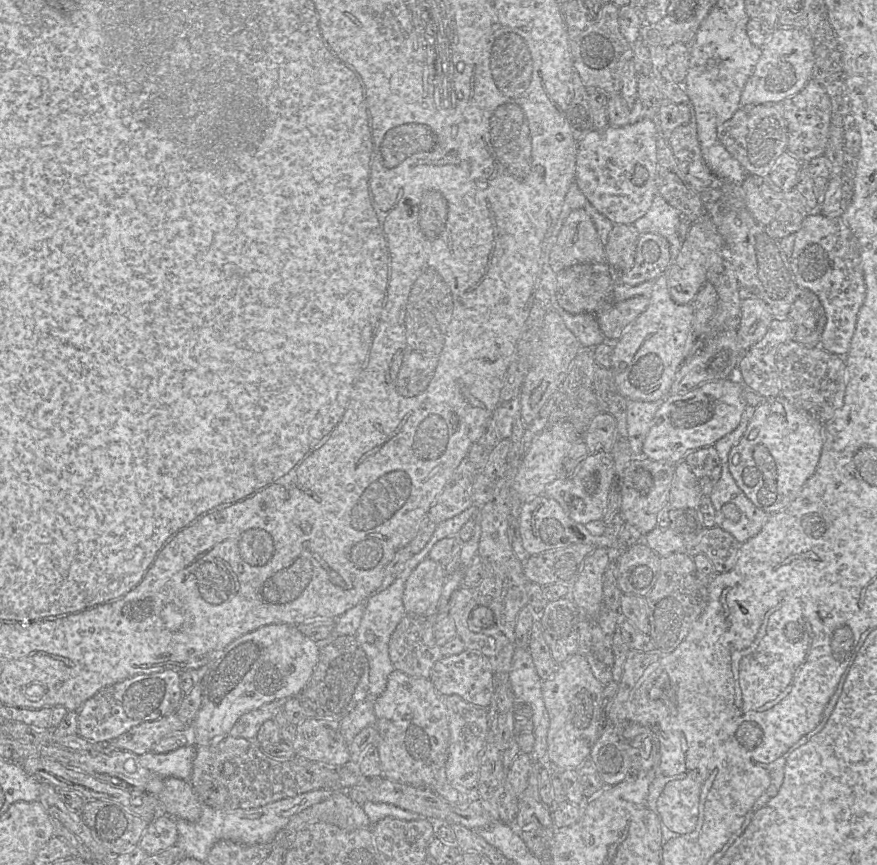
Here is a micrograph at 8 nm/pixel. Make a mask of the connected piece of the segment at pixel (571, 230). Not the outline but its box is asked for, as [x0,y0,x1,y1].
[551,209,605,273]

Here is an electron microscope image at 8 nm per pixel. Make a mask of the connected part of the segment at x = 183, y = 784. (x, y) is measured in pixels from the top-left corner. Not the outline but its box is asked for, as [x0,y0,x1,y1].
[155,777,204,822]

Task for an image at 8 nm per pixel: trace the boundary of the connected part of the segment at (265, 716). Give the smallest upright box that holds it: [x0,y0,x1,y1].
[229,699,286,740]

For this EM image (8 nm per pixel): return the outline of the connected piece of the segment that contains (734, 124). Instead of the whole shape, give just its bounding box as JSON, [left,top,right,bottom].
[717,103,788,178]

